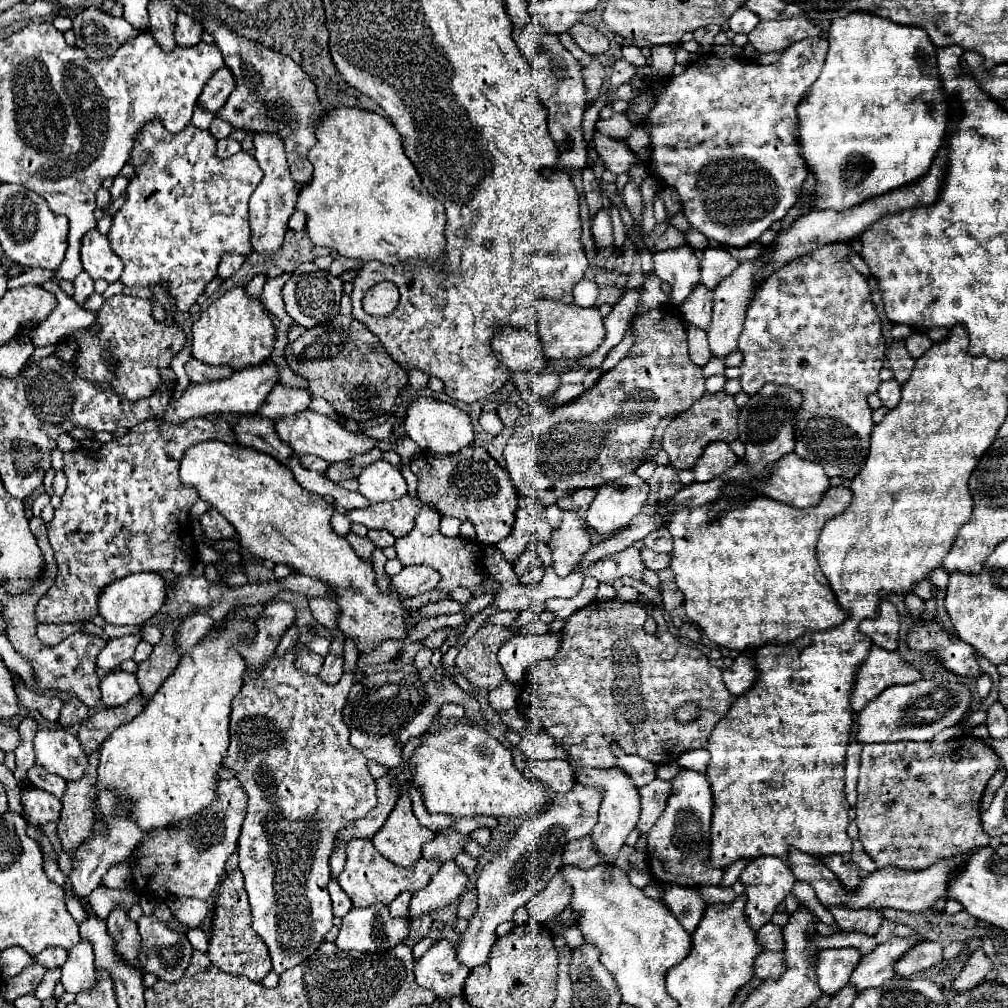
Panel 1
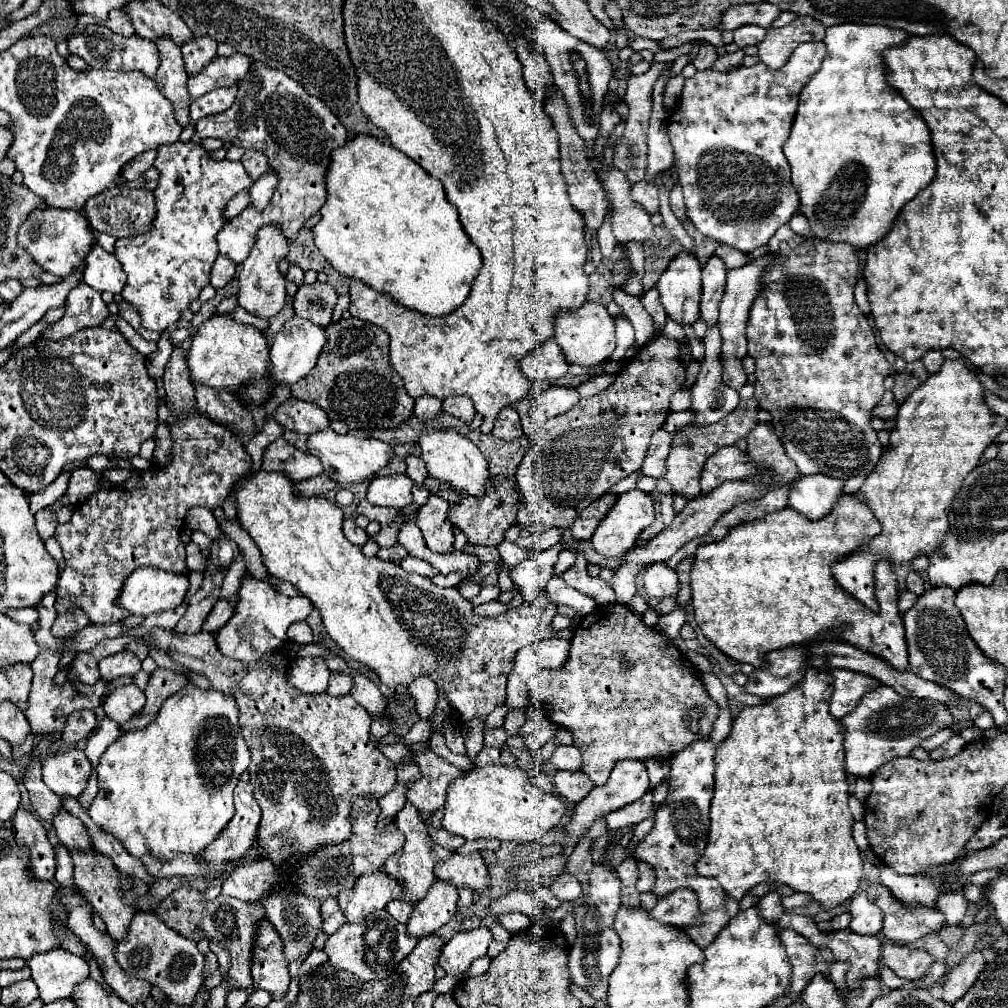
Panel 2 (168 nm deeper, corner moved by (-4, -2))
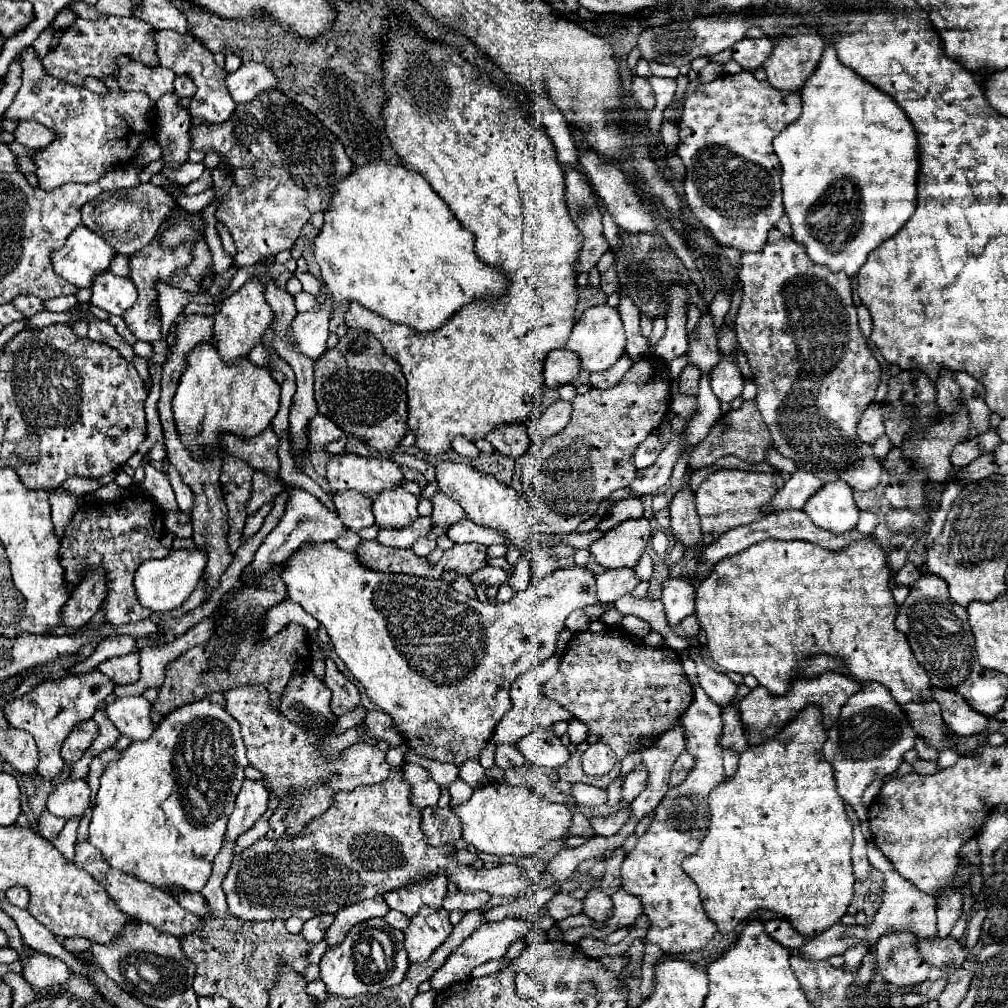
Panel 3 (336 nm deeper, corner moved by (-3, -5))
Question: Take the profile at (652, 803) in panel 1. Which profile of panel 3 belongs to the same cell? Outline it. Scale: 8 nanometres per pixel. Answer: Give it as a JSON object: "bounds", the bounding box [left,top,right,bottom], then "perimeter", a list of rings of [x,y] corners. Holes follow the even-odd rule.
{"bounds":[590,811,628,837],"perimeter":[[[620,811],[610,817],[590,817],[590,827],[592,827],[594,835],[610,837],[620,831],[620,827],[624,825],[624,819],[628,819],[628,811]]]}

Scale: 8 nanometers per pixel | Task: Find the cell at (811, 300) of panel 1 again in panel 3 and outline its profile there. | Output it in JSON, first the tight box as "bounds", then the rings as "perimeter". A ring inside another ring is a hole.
{"bounds":[734,229,882,491],"perimeter":[[[778,229],[768,233],[762,251],[742,253],[738,277],[744,295],[734,331],[754,373],[758,387],[756,403],[776,449],[822,481],[842,479],[856,491],[874,489],[880,483],[882,465],[872,457],[872,447],[858,441],[856,425],[866,407],[874,401],[880,383],[880,365],[860,333],[850,277],[812,263],[804,247]]]}

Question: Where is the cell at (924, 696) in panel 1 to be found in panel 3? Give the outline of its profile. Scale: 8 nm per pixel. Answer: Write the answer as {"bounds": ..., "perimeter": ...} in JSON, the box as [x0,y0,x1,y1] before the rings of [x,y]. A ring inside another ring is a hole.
{"bounds":[822,683,918,821],"perimeter":[[[880,683],[864,685],[856,695],[852,695],[844,703],[838,721],[828,731],[828,739],[822,747],[822,753],[834,769],[838,795],[844,799],[844,803],[852,805],[860,821],[868,819],[868,809],[862,803],[866,787],[874,779],[892,775],[902,763],[902,755],[914,747],[916,737],[918,735],[910,729],[910,723],[904,719],[904,711],[900,711],[900,705]]]}

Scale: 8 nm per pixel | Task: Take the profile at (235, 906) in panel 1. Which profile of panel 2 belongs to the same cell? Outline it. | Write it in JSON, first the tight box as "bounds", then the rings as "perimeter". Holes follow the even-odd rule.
{"bounds":[251,920,289,1000],"perimeter":[[[259,920],[257,934],[251,950],[251,978],[255,988],[267,990],[275,1000],[283,998],[289,988],[289,972],[285,964],[285,956],[281,952],[281,938],[273,932],[267,920]]]}

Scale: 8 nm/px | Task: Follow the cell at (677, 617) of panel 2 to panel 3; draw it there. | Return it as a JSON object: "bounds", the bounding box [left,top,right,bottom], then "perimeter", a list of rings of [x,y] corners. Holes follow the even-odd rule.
{"bounds":[662,579,696,627],"perimeter":[[[666,579],[662,589],[662,603],[670,627],[678,625],[684,617],[694,613],[694,599],[696,599],[694,583],[684,579]]]}

